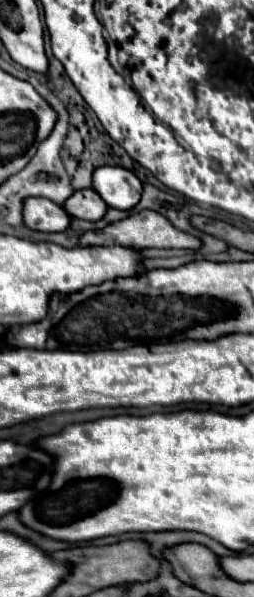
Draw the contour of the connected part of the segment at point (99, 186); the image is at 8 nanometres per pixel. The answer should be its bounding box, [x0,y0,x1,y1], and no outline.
[92,166,142,210]

